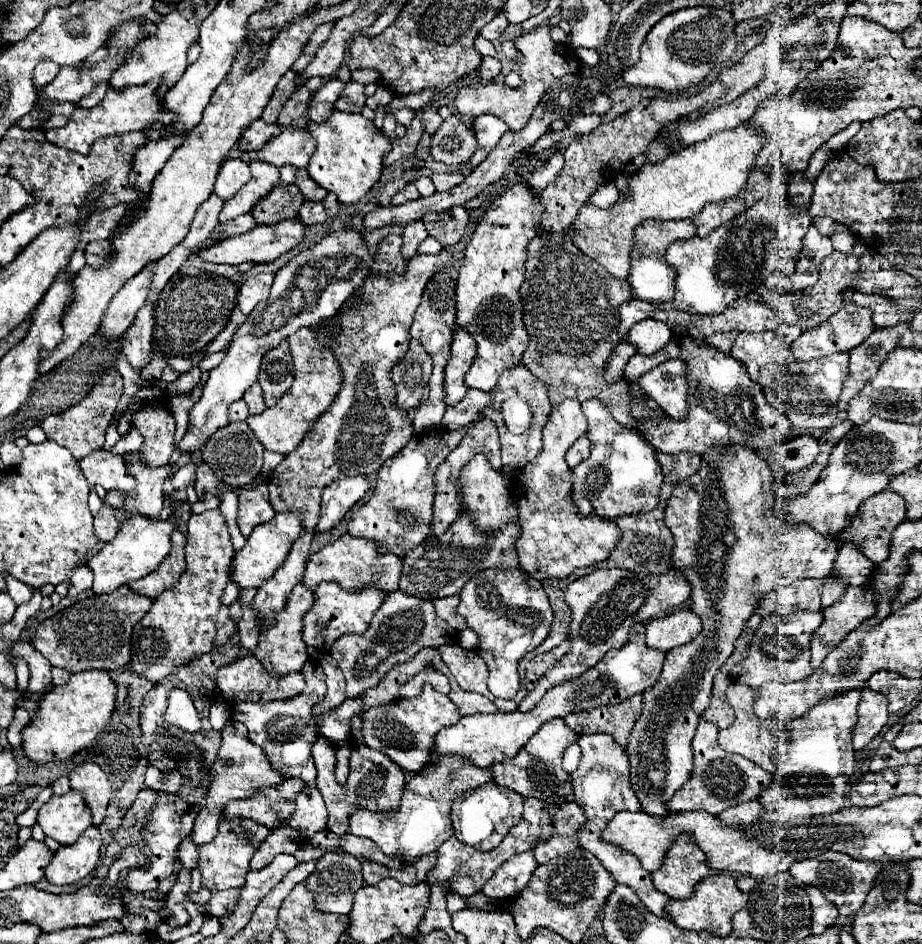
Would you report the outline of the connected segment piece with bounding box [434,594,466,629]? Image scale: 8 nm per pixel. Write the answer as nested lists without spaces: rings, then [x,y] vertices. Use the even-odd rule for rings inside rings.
[[[460,594],[458,596],[449,596],[440,598],[440,600],[434,600],[434,606],[436,606],[436,614],[440,618],[444,618],[451,627],[456,629],[465,629],[466,621],[458,614],[457,606],[460,602]]]

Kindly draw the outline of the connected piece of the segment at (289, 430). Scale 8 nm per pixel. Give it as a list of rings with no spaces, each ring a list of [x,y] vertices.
[[[300,328],[294,336],[290,336],[290,350],[294,358],[294,382],[290,390],[276,406],[266,408],[262,414],[248,416],[246,420],[260,444],[266,450],[280,454],[292,452],[304,440],[312,424],[322,416],[322,412],[328,410],[342,386],[342,368],[328,344],[318,338],[316,328]]]

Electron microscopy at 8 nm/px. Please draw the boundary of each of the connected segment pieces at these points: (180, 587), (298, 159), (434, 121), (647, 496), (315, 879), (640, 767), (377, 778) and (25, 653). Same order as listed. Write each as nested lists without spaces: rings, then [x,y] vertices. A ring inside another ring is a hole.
[[[208,510],[204,514],[194,514],[188,524],[184,574],[174,588],[168,588],[154,600],[150,612],[132,630],[130,668],[134,674],[158,684],[176,668],[186,666],[212,650],[216,638],[214,618],[220,610],[220,596],[228,584],[232,556],[234,548],[222,512]]]
[[[296,126],[296,128],[286,128],[282,130],[282,134],[270,138],[262,148],[262,158],[268,164],[274,164],[278,168],[284,164],[306,168],[314,150],[316,150],[316,144],[310,132],[304,126],[300,128]]]
[[[428,108],[428,110],[424,112],[422,122],[424,122],[424,130],[426,130],[428,134],[434,134],[434,132],[440,128],[442,118],[440,118],[440,114],[438,114],[436,108]]]
[[[586,400],[582,404],[582,412],[588,418],[586,436],[590,440],[590,456],[572,472],[572,492],[580,514],[616,518],[654,510],[660,500],[662,470],[652,444],[642,440],[634,428],[616,424],[600,400]]]
[[[328,852],[306,884],[310,884],[310,892],[314,892],[322,912],[348,914],[354,904],[354,892],[364,886],[362,864],[350,854]]]
[[[732,444],[728,450],[714,446],[702,456],[700,470],[682,484],[678,484],[666,504],[664,522],[672,530],[676,540],[672,556],[674,568],[680,570],[692,586],[692,602],[688,608],[702,618],[702,630],[694,642],[666,652],[666,660],[658,682],[642,694],[642,714],[636,720],[626,744],[626,752],[630,758],[630,782],[640,800],[642,810],[650,816],[666,818],[672,814],[666,808],[666,802],[690,778],[690,772],[694,770],[690,740],[696,732],[700,714],[704,712],[706,704],[710,704],[712,680],[718,668],[730,658],[734,650],[734,640],[740,636],[746,620],[758,608],[758,600],[762,600],[762,594],[774,588],[788,586],[796,580],[824,578],[832,572],[832,564],[838,556],[834,540],[822,538],[809,526],[793,529],[790,534],[794,536],[788,536],[772,524],[770,508],[774,508],[776,500],[772,488],[772,470],[768,462],[758,456],[756,450],[746,448],[742,444]]]
[[[354,716],[352,736],[350,736],[350,744],[354,744],[352,758],[350,758],[350,778],[344,786],[340,786],[334,780],[334,750],[332,750],[330,740],[320,736],[312,746],[314,762],[318,768],[316,784],[318,784],[318,790],[326,802],[326,810],[328,810],[326,828],[338,836],[350,832],[348,820],[360,808],[366,808],[370,812],[392,812],[394,808],[398,808],[402,792],[404,792],[404,784],[406,784],[404,772],[402,772],[402,768],[398,768],[398,764],[394,764],[388,756],[382,756],[382,752],[374,752],[362,744],[360,726],[362,726],[360,716]]]
[[[18,640],[12,646],[12,660],[16,656],[22,656],[30,666],[30,692],[34,694],[46,692],[46,688],[52,682],[52,674],[50,674],[52,664],[36,648],[32,648],[32,644],[22,642],[22,640]]]

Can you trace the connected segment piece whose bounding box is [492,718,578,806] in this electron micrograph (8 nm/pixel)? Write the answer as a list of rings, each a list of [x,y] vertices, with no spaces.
[[[554,718],[546,722],[530,738],[530,742],[518,752],[514,760],[494,764],[492,768],[494,782],[506,788],[512,788],[520,796],[534,796],[548,804],[562,806],[564,802],[572,800],[572,780],[570,780],[570,774],[562,768],[562,756],[564,756],[564,750],[576,740],[578,740],[578,734],[572,728],[568,728],[562,718]]]

